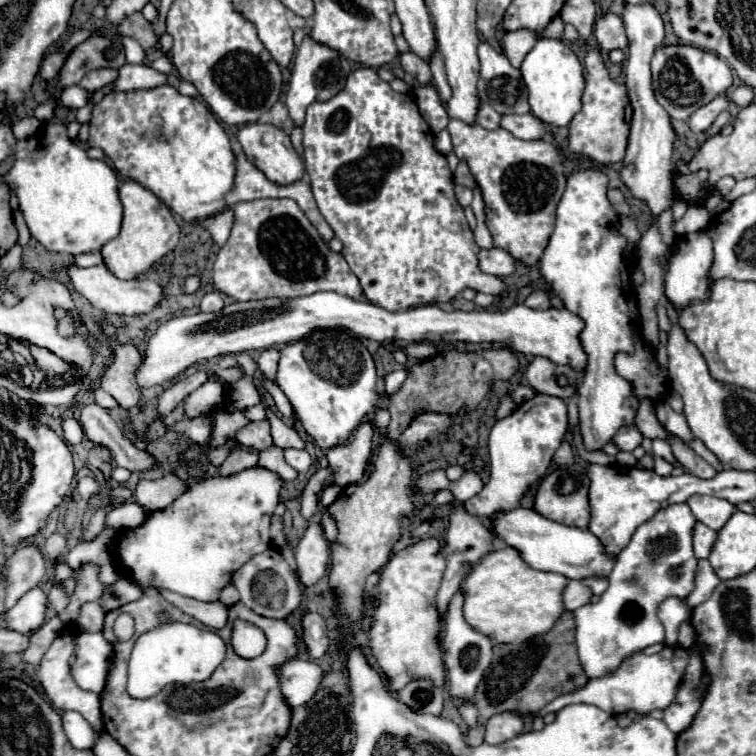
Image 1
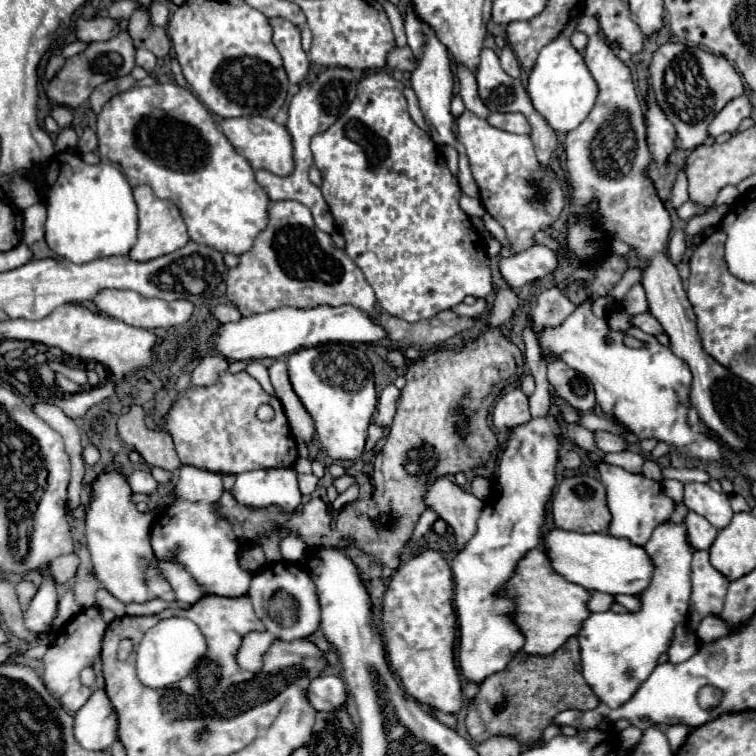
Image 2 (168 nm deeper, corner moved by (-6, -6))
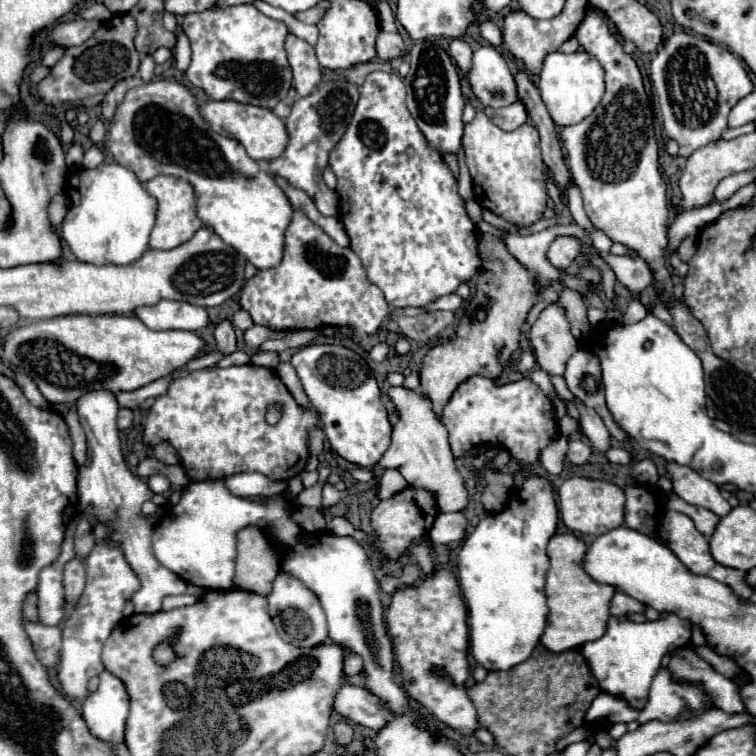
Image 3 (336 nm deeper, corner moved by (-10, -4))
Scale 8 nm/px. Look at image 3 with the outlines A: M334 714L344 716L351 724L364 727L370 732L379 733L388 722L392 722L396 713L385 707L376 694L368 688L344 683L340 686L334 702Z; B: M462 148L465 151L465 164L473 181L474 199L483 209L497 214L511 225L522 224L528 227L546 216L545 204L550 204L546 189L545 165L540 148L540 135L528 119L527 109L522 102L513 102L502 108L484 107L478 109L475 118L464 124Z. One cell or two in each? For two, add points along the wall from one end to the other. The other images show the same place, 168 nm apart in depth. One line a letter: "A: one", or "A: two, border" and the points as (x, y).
A: one
B: two, border (482, 108), (484, 113), (496, 125), (506, 131), (510, 131), (528, 121)

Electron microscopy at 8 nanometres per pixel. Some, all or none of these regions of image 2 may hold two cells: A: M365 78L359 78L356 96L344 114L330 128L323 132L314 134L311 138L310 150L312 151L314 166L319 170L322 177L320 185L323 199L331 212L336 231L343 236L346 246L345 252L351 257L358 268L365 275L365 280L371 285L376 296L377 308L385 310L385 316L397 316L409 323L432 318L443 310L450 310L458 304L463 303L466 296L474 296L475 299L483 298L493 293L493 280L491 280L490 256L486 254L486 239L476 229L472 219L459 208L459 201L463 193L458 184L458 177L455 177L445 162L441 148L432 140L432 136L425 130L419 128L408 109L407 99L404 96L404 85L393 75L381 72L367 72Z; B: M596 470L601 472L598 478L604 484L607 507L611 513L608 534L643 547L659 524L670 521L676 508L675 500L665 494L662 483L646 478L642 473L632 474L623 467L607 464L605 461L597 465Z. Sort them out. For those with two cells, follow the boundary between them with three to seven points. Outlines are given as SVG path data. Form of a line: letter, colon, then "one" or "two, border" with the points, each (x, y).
A: one
B: one

